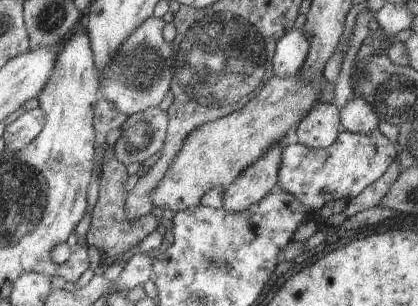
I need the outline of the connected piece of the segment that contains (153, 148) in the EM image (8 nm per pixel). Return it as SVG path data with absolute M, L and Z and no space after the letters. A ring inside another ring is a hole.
M160 107L129 115L120 127L122 133L115 144L116 158L124 166L142 164L163 147L167 124L168 114Z

